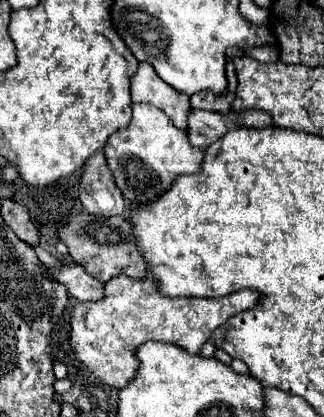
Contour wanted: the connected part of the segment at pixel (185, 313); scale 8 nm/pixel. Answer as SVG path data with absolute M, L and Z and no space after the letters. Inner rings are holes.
M124 275L104 283L104 295L98 303L78 301L70 313L70 347L78 361L102 383L122 389L136 373L134 351L144 341L162 341L180 345L188 353L198 353L210 333L228 321L228 317L254 307L258 293L242 289L216 299L198 297L164 297L152 279L130 279Z

